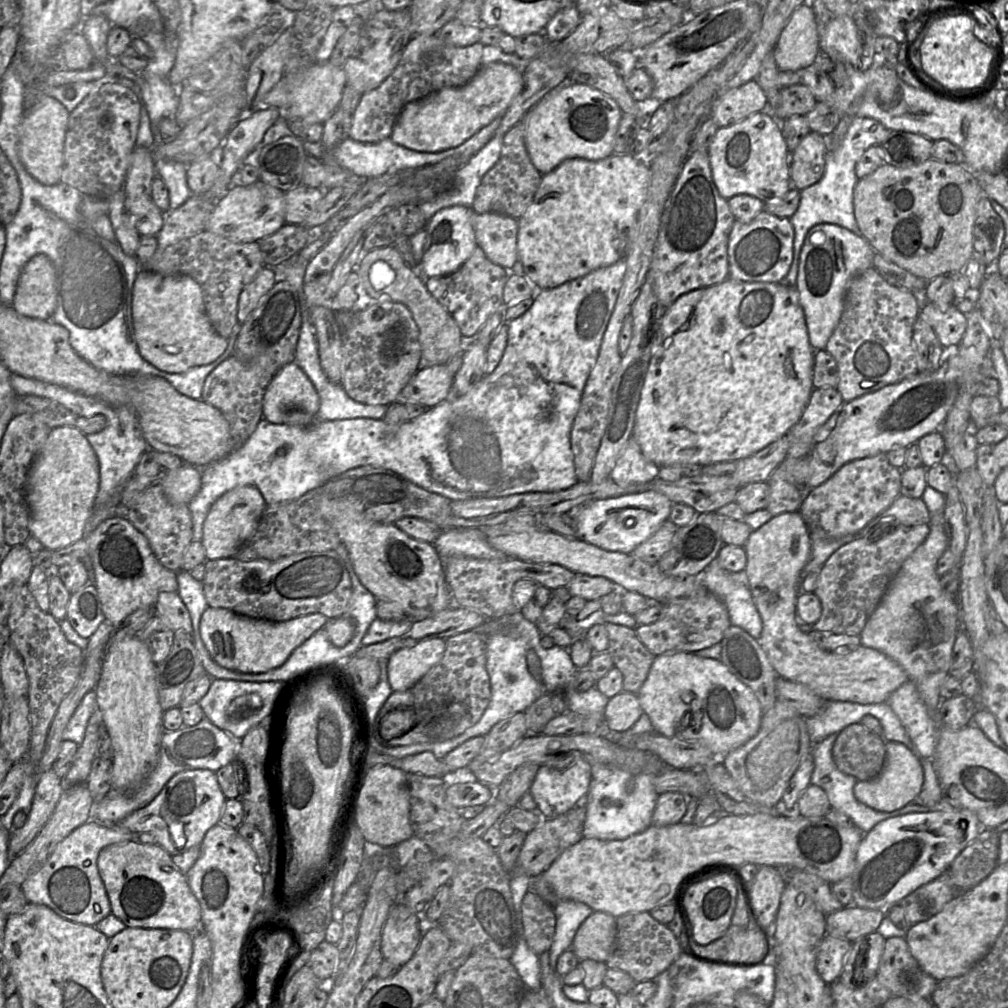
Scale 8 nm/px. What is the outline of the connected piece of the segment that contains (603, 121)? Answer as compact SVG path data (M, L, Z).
M565 83L554 88L521 120L525 125L525 145L532 164L545 175L565 159L597 161L610 156L622 114L614 99L588 85Z

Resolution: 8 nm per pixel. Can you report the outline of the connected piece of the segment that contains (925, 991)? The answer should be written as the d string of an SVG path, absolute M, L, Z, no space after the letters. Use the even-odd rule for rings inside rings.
M902 937L886 939L876 978L893 996L910 999L930 999L938 983L921 968Z

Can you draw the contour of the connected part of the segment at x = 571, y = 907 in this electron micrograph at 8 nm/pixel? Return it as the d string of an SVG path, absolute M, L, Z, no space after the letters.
M560 899L553 908L556 929L550 948L549 964L555 971L559 956L571 949L579 927L594 911L587 904L570 899Z

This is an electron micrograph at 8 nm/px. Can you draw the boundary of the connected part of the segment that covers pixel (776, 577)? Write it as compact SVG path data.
M799 511L784 512L753 531L744 545L747 563L744 569L755 605L762 618L762 633L757 640L771 665L781 677L803 684L824 700L859 704L884 703L909 676L904 668L883 652L859 645L848 654L821 649L797 625L796 602L800 593L800 575L811 554L812 537Z

